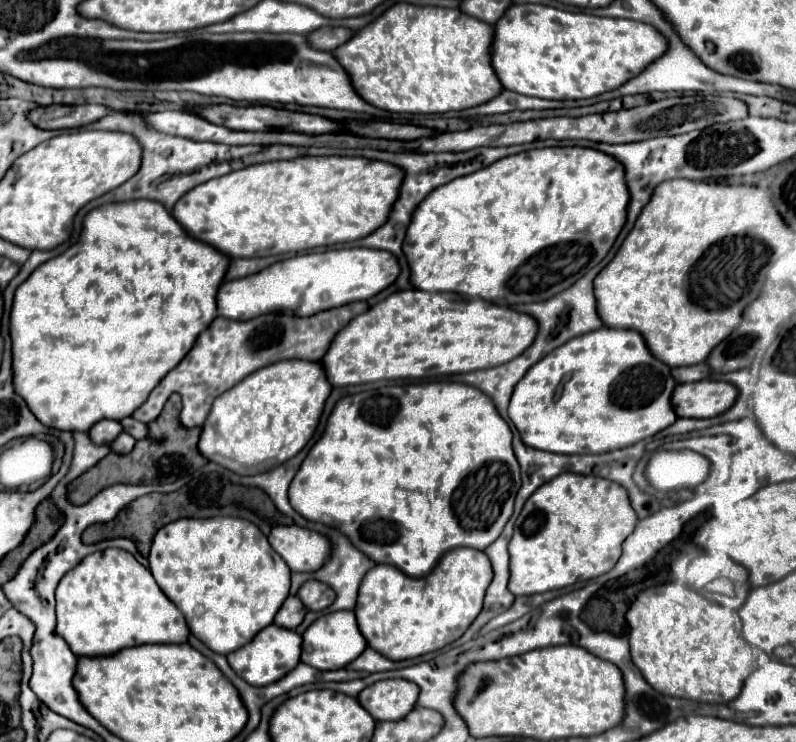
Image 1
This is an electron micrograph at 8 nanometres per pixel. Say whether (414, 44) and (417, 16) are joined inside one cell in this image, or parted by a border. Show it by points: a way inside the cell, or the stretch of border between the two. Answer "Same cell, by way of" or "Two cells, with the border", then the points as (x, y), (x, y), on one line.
Same cell, by way of (430, 31)

